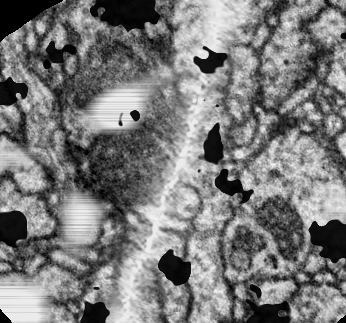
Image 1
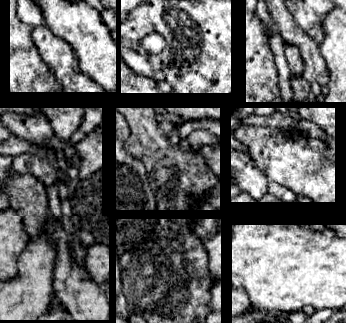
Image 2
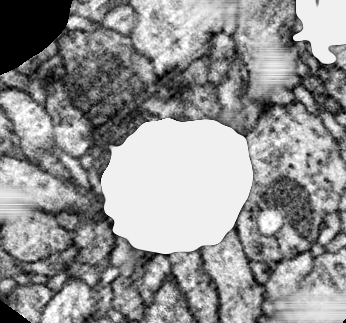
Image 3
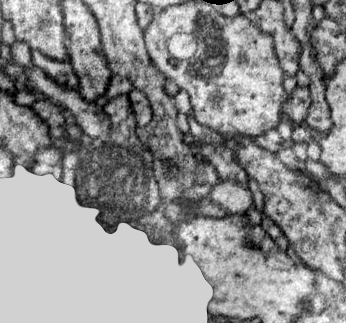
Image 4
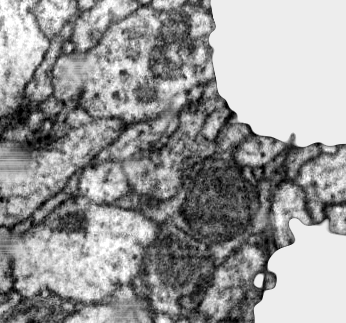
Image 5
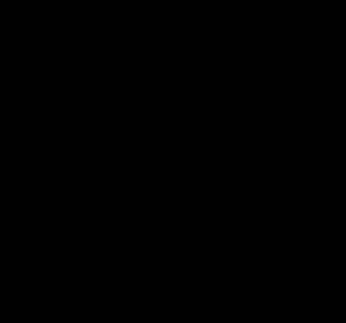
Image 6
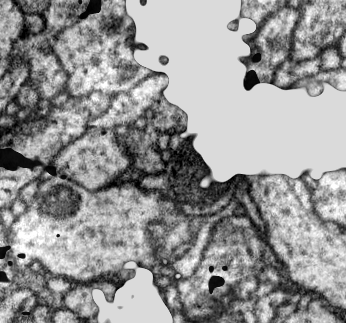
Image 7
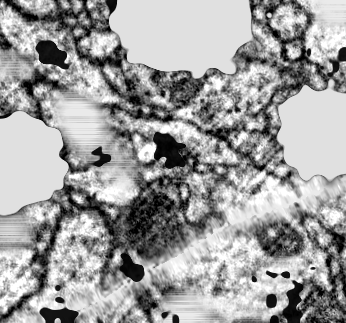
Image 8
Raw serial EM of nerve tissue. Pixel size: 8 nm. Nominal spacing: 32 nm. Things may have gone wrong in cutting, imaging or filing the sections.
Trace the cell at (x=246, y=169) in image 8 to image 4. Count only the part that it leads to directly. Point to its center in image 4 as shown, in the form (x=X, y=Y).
(x=231, y=197)

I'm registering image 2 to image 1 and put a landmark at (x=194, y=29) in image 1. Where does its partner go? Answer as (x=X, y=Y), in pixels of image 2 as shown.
(x=263, y=274)

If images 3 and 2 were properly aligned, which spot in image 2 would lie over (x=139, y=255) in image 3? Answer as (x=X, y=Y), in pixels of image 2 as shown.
(x=33, y=146)

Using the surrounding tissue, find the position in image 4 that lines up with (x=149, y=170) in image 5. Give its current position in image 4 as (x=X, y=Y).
(x=191, y=171)

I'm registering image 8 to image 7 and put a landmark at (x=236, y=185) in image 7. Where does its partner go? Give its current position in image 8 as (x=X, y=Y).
(x=118, y=246)

